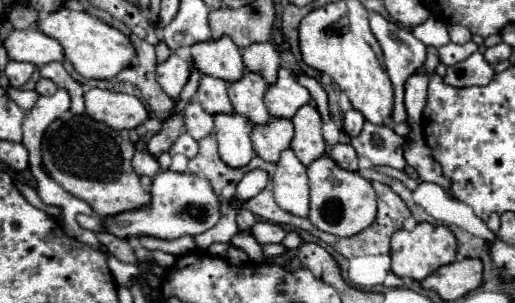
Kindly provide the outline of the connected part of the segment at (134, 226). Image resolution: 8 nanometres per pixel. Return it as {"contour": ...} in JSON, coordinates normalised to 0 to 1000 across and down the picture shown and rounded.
{"contour":[[[334,561],[307,568],[291,614],[291,667],[268,693],[245,693],[221,713],[151,706],[151,739],[179,766],[210,766],[233,792],[295,779],[311,792],[342,792],[353,779],[384,779],[427,726],[427,660],[412,634],[404,594],[381,574],[346,574]]]}

